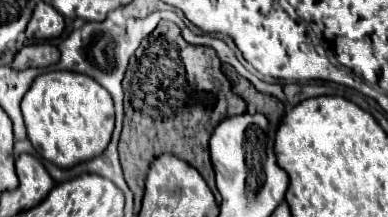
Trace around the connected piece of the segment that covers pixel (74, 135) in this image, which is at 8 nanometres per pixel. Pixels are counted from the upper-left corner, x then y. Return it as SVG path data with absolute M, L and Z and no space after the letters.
M75 71L41 73L21 101L27 137L35 151L59 167L73 167L103 153L113 131L115 109L105 87Z

